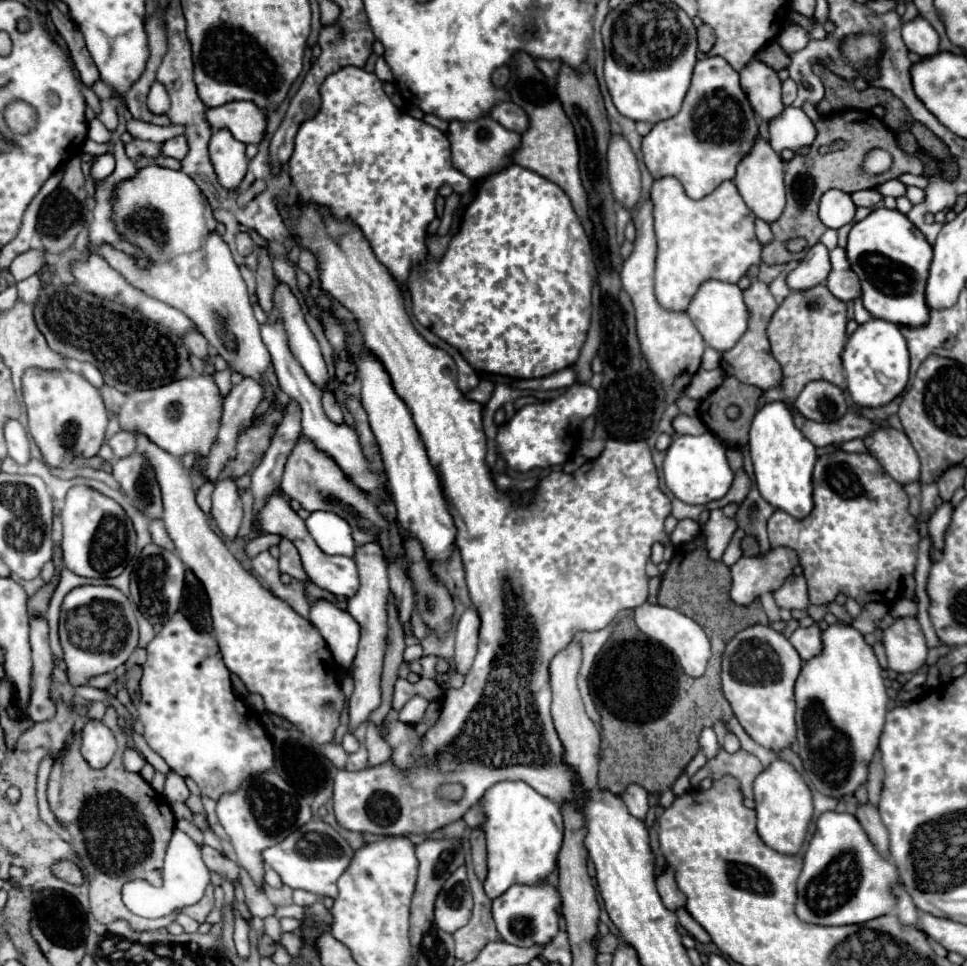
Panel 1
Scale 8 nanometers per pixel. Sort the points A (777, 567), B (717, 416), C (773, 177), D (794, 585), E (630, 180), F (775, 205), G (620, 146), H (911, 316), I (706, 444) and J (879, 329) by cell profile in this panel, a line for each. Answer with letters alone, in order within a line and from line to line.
A
B
C F
D
E G
H
I
J

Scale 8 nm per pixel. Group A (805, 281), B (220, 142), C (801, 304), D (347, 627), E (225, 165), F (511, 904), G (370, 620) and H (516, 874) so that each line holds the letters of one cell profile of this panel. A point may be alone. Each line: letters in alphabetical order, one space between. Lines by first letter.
A
B E
C
D
F
G
H

